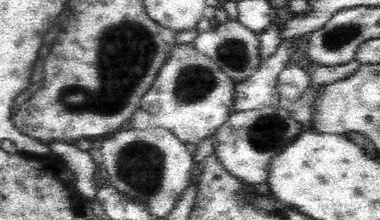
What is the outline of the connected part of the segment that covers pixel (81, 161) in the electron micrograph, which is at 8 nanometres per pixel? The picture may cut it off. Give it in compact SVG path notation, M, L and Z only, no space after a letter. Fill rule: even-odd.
M53 142L49 147L52 157L60 159L75 175L75 185L86 202L97 196L98 186L94 181L95 171L101 168L98 155L76 148L74 143Z

